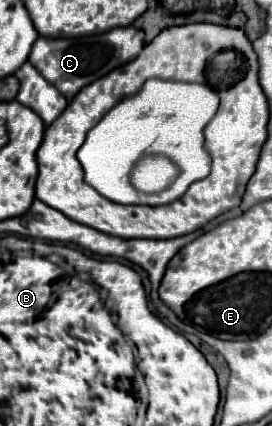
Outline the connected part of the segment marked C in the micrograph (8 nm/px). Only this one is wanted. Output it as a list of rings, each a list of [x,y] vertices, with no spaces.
[[[116,27],[112,31],[100,33],[100,35],[88,35],[88,37],[76,37],[76,39],[46,39],[38,37],[28,61],[48,79],[68,101],[74,99],[74,95],[86,87],[88,83],[104,77],[106,73],[114,71],[116,67],[132,61],[140,51],[144,49],[144,31],[136,27]]]

